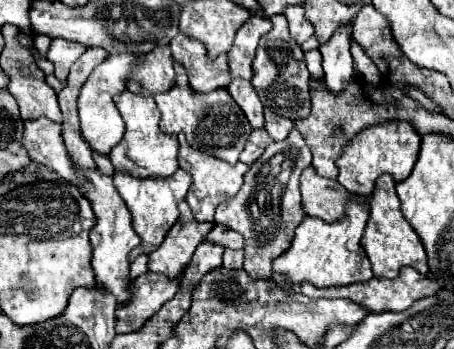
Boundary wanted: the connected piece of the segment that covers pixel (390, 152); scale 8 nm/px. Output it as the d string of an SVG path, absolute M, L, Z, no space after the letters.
M389 120L383 124L367 126L363 132L355 134L351 142L343 148L341 156L335 160L339 168L339 184L349 192L357 192L361 196L369 196L373 192L375 180L381 174L391 174L395 182L409 176L421 148L421 136L407 120Z

